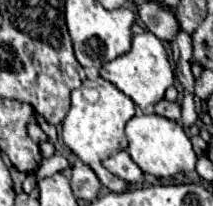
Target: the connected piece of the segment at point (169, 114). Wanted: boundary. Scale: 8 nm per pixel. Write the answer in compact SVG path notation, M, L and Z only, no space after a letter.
M162 99L162 101L158 101L158 103L154 105L154 113L162 115L162 117L166 117L166 119L174 119L174 121L178 121L178 119L180 119L180 105Z

